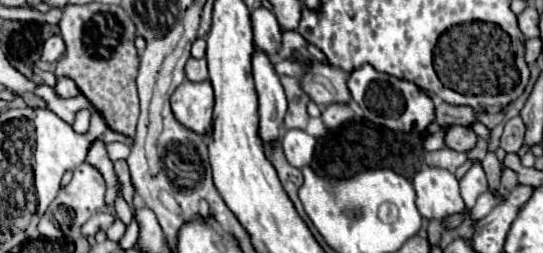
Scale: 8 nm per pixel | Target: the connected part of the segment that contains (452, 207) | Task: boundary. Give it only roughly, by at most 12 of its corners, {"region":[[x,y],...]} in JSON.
{"region":[[442,168],[414,176],[418,210],[444,220],[464,210],[458,180]]}

